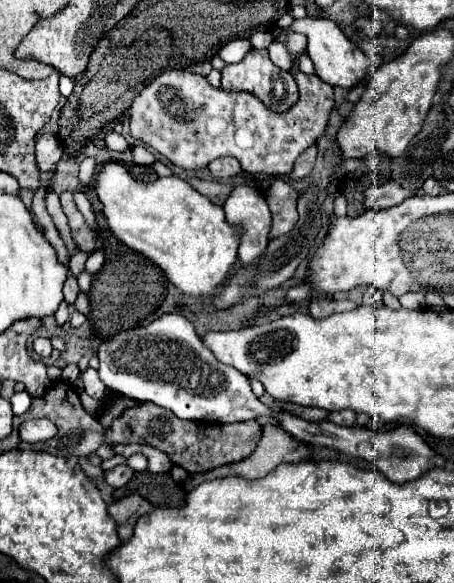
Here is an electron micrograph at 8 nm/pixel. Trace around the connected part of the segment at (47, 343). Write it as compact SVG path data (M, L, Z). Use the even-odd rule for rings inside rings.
M37 337L37 339L33 341L33 351L35 351L41 359L49 357L49 355L51 355L51 351L53 351L51 339L49 339L49 337Z

